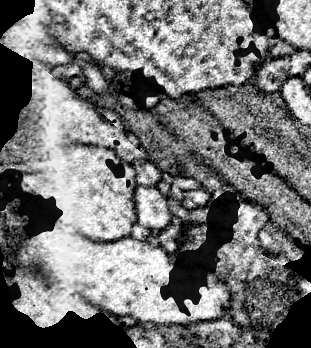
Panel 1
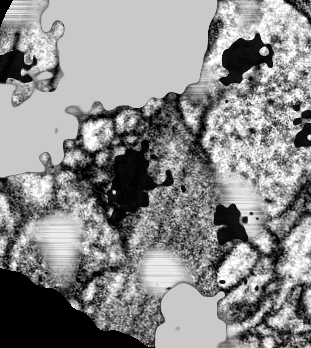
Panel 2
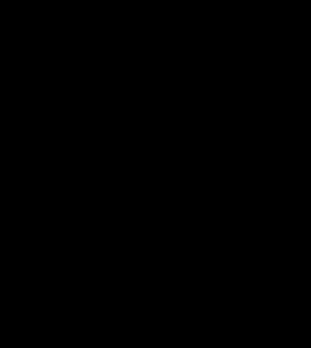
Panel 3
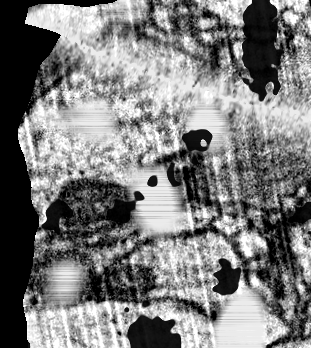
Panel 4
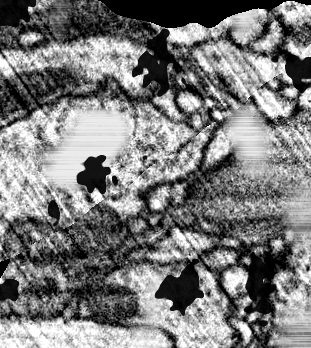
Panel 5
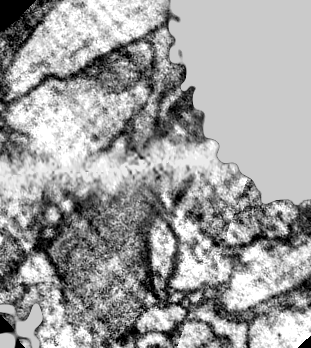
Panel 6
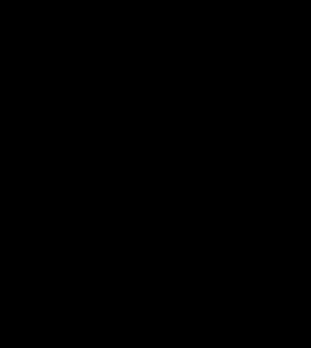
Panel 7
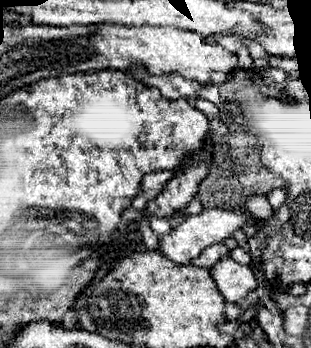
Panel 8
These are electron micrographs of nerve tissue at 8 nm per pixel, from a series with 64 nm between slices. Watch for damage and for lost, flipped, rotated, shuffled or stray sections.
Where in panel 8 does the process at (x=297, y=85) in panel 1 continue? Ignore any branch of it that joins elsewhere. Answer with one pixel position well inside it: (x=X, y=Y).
(x=213, y=56)

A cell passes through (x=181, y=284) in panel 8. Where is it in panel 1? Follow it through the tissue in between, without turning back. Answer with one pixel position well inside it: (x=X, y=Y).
(x=88, y=181)

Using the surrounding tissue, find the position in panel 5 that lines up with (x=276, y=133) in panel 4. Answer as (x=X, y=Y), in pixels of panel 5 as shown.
(x=266, y=175)

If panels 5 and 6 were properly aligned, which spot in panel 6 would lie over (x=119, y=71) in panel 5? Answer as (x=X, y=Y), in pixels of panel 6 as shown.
(x=290, y=253)

